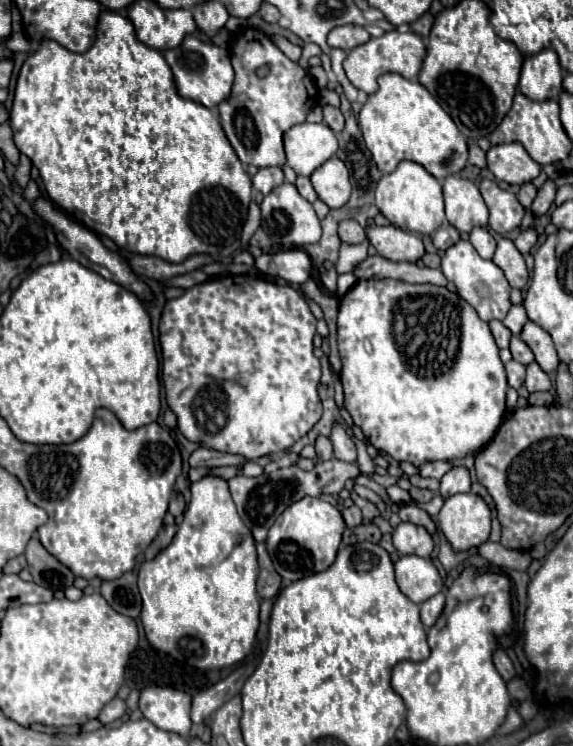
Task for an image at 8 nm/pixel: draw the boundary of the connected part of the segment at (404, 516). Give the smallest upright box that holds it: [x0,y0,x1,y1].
[399,505,435,533]

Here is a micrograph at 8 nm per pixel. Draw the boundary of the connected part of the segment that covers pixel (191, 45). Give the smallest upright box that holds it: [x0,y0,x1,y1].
[163,35,233,107]

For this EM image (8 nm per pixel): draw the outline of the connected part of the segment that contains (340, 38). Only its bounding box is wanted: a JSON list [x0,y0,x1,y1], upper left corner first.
[329,25,371,51]

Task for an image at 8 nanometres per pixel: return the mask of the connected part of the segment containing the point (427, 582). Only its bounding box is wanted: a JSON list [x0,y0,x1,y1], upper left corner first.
[395,555,443,603]

